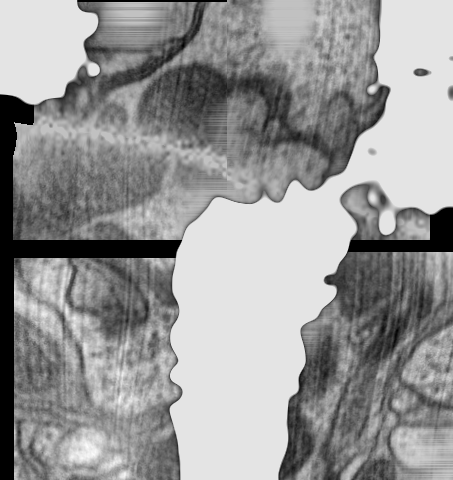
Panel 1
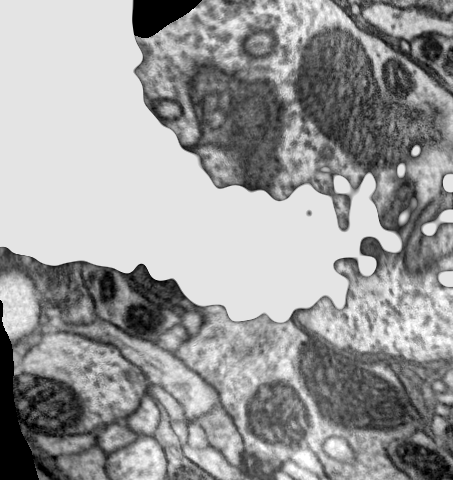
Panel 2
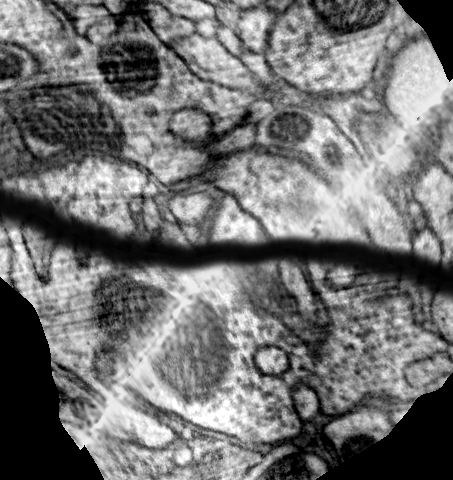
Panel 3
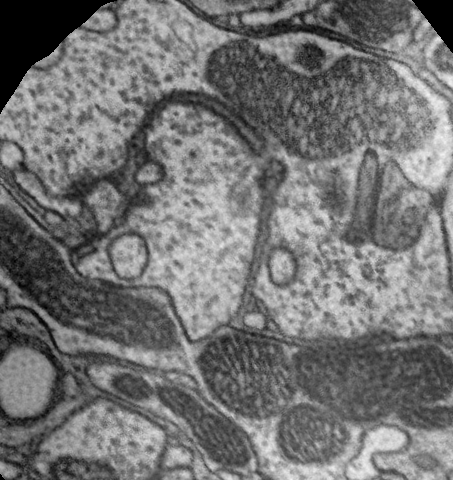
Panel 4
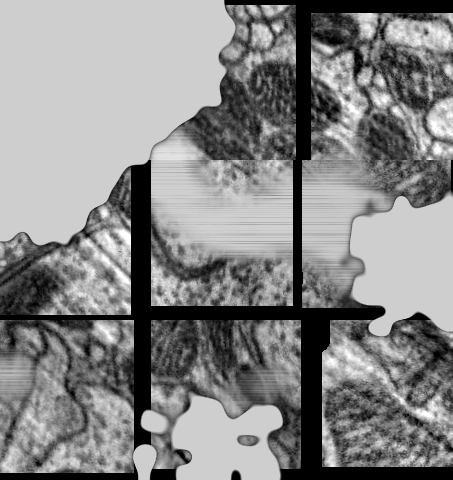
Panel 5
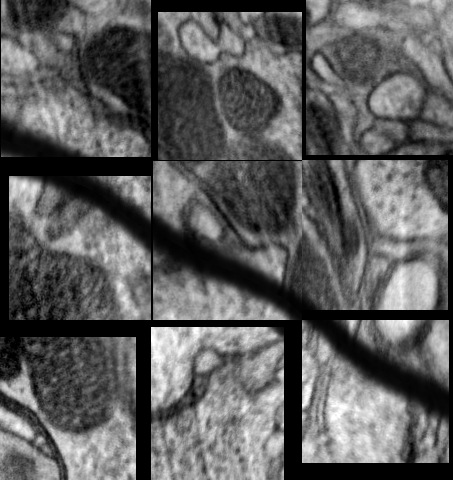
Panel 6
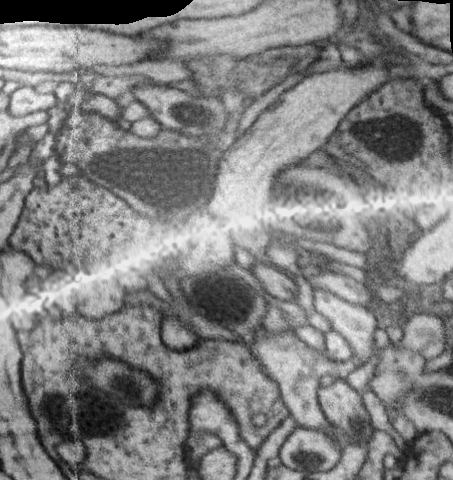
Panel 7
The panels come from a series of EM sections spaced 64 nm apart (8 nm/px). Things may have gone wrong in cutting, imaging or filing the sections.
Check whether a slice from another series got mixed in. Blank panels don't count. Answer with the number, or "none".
7

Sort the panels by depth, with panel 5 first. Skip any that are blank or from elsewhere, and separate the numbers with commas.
5, 4, 6, 1, 2, 3

